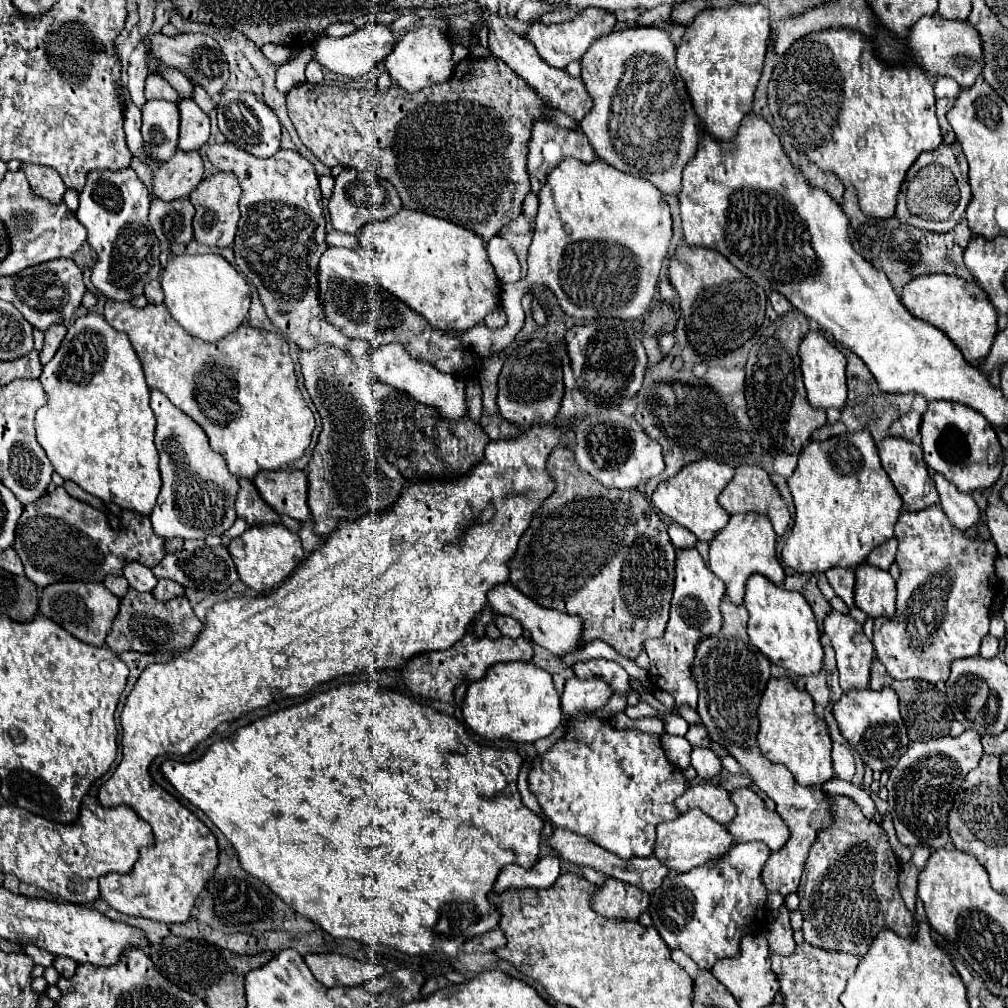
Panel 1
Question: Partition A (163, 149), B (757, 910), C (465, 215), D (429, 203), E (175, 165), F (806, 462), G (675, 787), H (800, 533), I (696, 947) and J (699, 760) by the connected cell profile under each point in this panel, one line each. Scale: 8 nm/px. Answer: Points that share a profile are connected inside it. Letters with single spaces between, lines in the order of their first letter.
A
B I
C D
E
F H
G
J

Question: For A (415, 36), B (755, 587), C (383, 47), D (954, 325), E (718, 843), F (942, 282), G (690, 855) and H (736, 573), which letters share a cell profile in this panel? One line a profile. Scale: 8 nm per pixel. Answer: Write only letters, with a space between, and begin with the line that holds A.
A
B
C
D F
E G
H

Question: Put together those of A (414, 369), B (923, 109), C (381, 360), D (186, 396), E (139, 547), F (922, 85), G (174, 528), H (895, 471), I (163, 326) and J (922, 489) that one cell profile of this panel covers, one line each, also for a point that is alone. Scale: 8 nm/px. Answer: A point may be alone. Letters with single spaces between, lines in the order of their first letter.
A C
B F
D I
E
G
H J

